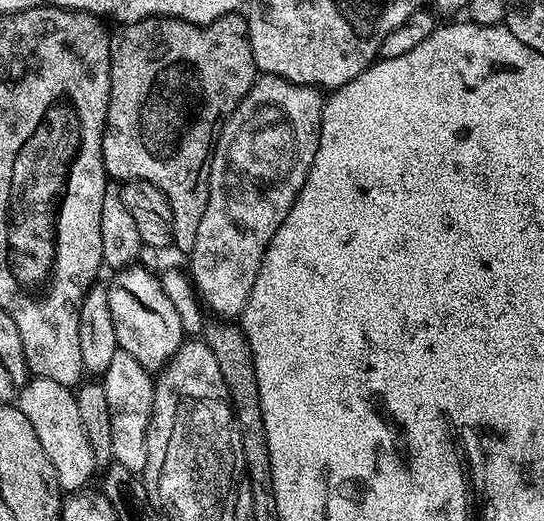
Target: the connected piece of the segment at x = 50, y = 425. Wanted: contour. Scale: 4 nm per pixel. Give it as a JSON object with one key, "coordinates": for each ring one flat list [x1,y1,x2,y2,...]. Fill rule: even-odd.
{"coordinates":[[32,376,19,387,18,405,26,415,26,420,30,420,30,425,34,427,46,456,50,456,50,464,54,464,61,491,75,492,85,489,91,483,88,481,91,480,92,473,97,473,98,467,90,440,86,440,86,431,82,429,75,393,54,380]]}

